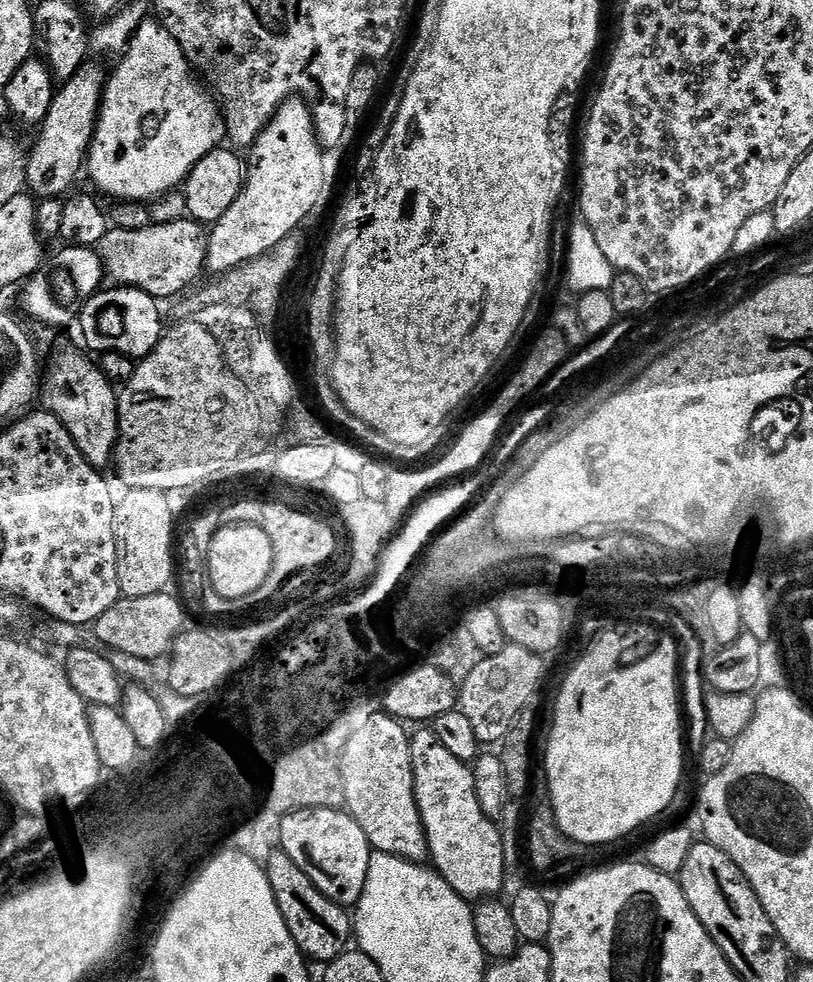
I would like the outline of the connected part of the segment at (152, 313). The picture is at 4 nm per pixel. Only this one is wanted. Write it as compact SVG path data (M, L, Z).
M112 286L112 289L101 290L96 295L83 301L83 308L78 317L78 328L84 331L84 340L96 352L117 352L120 356L143 358L150 355L158 346L161 336L165 335L166 324L160 321L160 308L156 297L146 294L141 288Z

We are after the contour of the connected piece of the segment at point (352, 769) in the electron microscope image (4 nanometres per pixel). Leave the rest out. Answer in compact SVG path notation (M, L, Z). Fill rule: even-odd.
M372 715L365 724L357 728L343 741L342 751L338 757L340 773L339 787L344 793L343 807L349 816L362 826L369 845L375 851L385 852L391 856L400 856L403 860L424 862L429 859L428 839L424 833L424 823L418 810L416 791L414 790L414 770L412 769L412 741L409 733L395 720L395 715Z

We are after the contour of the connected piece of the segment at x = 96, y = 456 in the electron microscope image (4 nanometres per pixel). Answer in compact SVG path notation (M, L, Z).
M68 348L64 352L64 361L60 368L47 369L46 379L42 384L42 404L43 407L54 413L64 424L64 428L75 442L76 448L88 460L88 463L97 470L104 470L104 467L113 463L116 455L116 442L120 439L120 409L118 407L118 392L112 389L104 372L91 360L91 355L83 356L80 352Z

